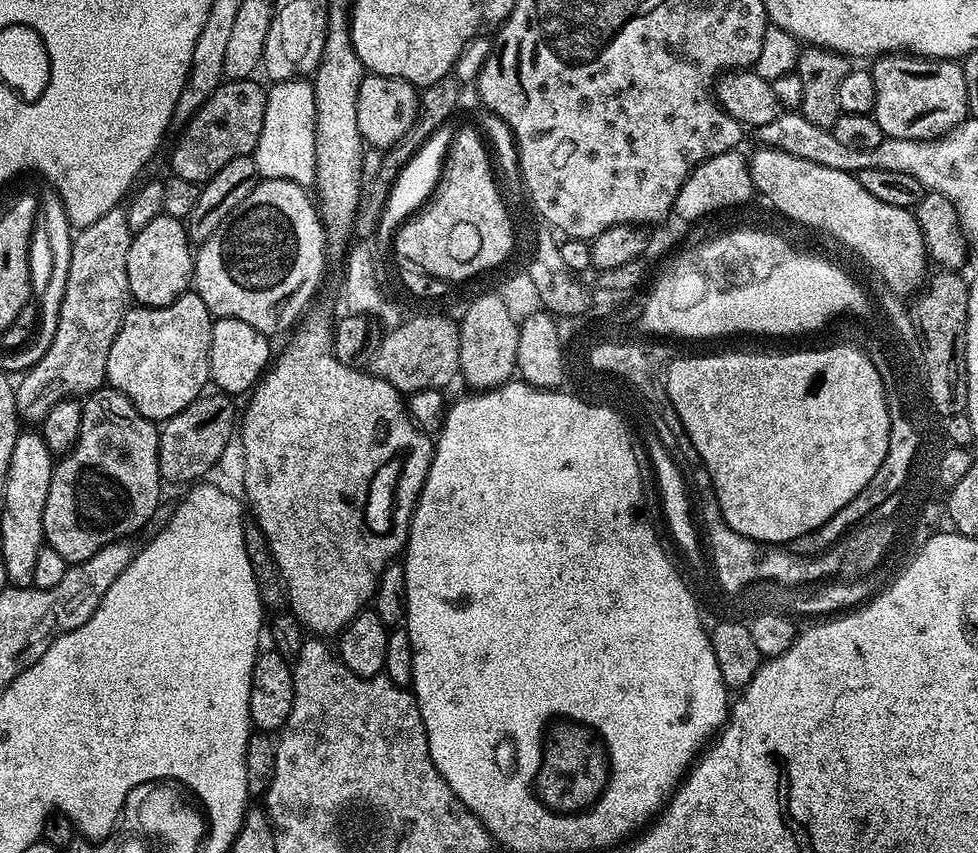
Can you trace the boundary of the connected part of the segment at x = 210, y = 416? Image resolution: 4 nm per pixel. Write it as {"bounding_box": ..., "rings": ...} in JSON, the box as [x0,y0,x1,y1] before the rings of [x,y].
{"bounding_box":[158,394,238,485],"rings":[[[205,394],[199,396],[186,410],[174,414],[169,420],[163,421],[159,425],[160,441],[158,442],[158,470],[160,471],[161,481],[172,484],[191,485],[199,481],[220,459],[224,456],[224,451],[228,448],[228,443],[233,443],[234,429],[238,424],[238,408],[235,408],[233,397],[227,394]]]}

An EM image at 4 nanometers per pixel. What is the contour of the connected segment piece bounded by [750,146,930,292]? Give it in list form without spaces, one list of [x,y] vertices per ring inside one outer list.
[[[757,147],[756,153],[751,153],[750,167],[752,170],[752,186],[757,193],[760,192],[785,216],[796,224],[805,224],[808,228],[817,228],[825,237],[838,243],[846,243],[857,249],[857,252],[867,260],[872,261],[876,268],[888,277],[892,287],[904,291],[911,288],[917,291],[925,283],[929,275],[930,257],[928,247],[924,244],[924,235],[916,221],[915,211],[898,206],[890,206],[890,202],[882,202],[874,198],[870,190],[858,182],[855,175],[842,170],[830,170],[830,166],[818,166],[818,162],[810,162],[806,158],[798,158],[798,154],[786,154],[786,150]]]

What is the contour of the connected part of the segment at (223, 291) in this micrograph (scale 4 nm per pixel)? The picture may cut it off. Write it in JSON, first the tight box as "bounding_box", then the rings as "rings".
{"bounding_box":[192,179,326,338],"rings":[[[261,179],[210,234],[210,238],[195,249],[192,284],[213,317],[238,318],[264,336],[275,338],[279,332],[287,333],[305,315],[304,307],[311,302],[324,276],[324,248],[326,237],[320,213],[309,189],[289,180]]]}

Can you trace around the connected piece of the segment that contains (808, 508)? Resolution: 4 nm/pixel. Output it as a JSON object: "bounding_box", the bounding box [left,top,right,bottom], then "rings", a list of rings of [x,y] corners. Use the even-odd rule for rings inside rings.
{"bounding_box":[662,348,890,546],"rings":[[[832,348],[832,351],[826,351],[822,354],[809,353],[799,356],[772,356],[768,350],[759,350],[760,352],[720,352],[717,356],[680,356],[668,360],[666,371],[663,373],[662,387],[668,392],[669,400],[673,403],[674,410],[680,419],[681,426],[685,434],[687,434],[690,442],[693,444],[694,450],[697,452],[704,468],[709,472],[712,479],[712,488],[716,493],[717,502],[720,504],[721,514],[724,520],[738,534],[749,536],[752,540],[763,542],[768,546],[784,546],[789,542],[787,540],[796,540],[799,536],[804,536],[807,532],[812,532],[815,528],[823,526],[827,520],[837,519],[840,511],[850,502],[850,498],[854,498],[854,494],[858,494],[858,490],[862,490],[862,486],[866,486],[866,482],[870,482],[870,478],[874,478],[874,470],[878,466],[882,466],[882,458],[886,458],[886,446],[890,438],[890,411],[887,408],[886,395],[881,395],[880,381],[878,381],[876,372],[873,371],[872,365],[868,364],[868,360],[864,359],[858,352],[854,352],[851,348]]]}

